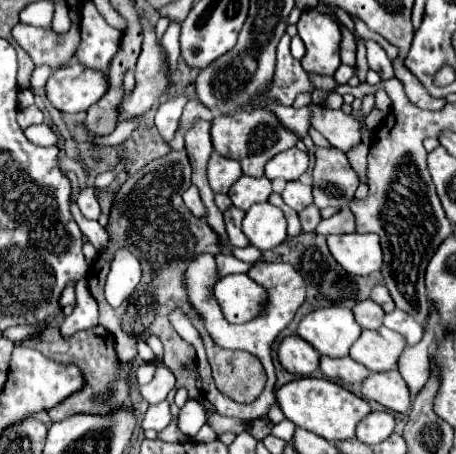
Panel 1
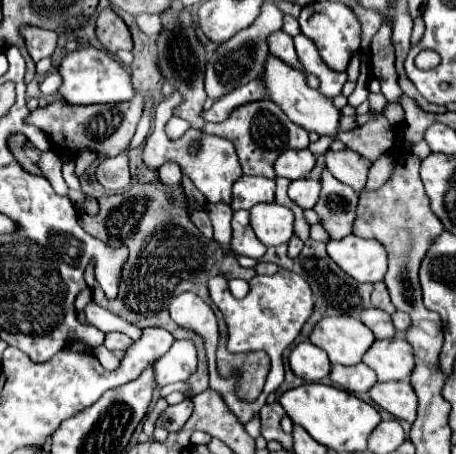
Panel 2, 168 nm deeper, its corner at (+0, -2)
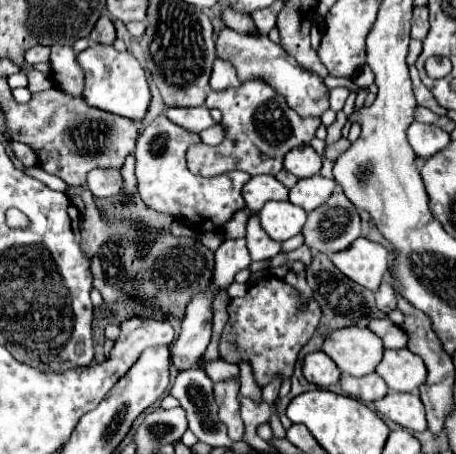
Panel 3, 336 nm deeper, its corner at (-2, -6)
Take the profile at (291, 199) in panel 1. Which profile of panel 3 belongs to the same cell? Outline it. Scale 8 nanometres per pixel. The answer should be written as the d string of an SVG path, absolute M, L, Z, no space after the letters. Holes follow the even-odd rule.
M316 174L312 178L298 180L298 184L290 190L290 202L296 206L302 206L302 210L306 212L312 212L314 208L322 206L330 198L334 188L336 188L334 180L328 180Z

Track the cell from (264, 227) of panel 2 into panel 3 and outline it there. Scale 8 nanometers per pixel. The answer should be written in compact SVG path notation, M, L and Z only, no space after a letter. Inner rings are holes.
M266 202L266 206L258 212L258 218L262 230L270 238L274 238L276 242L284 242L302 230L306 212L292 202Z

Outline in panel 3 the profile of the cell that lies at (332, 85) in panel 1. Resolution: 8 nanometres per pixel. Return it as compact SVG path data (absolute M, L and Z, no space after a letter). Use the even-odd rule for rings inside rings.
M226 8L222 18L224 18L226 26L230 26L232 30L240 30L240 34L258 34L258 28L254 26L250 16L244 16L244 14L238 14L238 12L232 12L230 8Z

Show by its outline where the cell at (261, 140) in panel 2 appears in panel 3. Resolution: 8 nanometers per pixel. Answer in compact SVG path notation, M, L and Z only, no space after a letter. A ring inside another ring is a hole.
M254 80L244 82L240 88L228 88L222 92L210 92L206 98L208 108L218 108L222 112L222 128L226 132L218 146L194 144L190 146L186 160L188 168L200 176L216 176L228 170L242 170L250 176L270 174L276 176L282 170L282 160L286 152L298 146L310 144L320 118L302 118L288 108L286 100L276 94L266 82Z

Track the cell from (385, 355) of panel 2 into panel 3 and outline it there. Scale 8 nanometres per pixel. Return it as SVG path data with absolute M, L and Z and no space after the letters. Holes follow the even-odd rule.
M408 348L384 350L384 358L376 366L376 372L388 384L390 392L416 392L426 378L422 358Z

